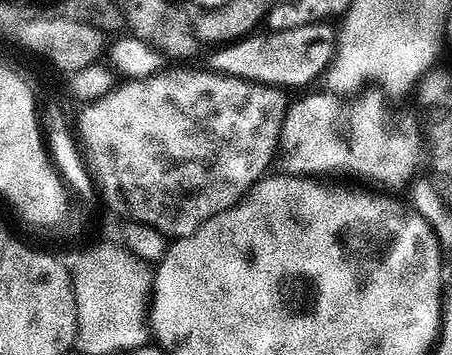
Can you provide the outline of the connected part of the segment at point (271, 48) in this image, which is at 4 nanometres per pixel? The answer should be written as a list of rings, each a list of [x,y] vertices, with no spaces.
[[[325,22],[316,24],[304,24],[294,28],[278,27],[273,32],[258,31],[256,34],[245,36],[239,41],[231,44],[222,44],[214,47],[209,56],[208,71],[221,72],[224,76],[238,76],[244,80],[254,80],[257,84],[271,84],[282,90],[289,88],[301,88],[304,84],[309,84],[313,79],[320,77],[328,67],[335,51],[334,29]]]

